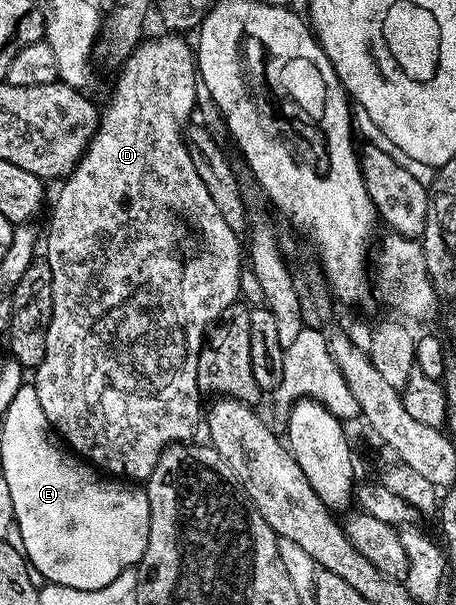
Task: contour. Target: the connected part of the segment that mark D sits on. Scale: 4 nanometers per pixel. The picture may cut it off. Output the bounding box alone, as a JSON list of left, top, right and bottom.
[33,34,245,482]

